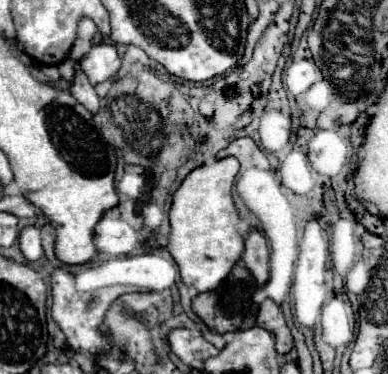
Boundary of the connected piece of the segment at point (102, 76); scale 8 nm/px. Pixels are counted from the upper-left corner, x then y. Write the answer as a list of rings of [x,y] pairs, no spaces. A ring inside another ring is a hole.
[[[95,45],[87,55],[81,59],[81,71],[87,75],[91,85],[103,83],[111,79],[119,67],[121,67],[121,57],[117,55],[117,49],[113,45]]]

